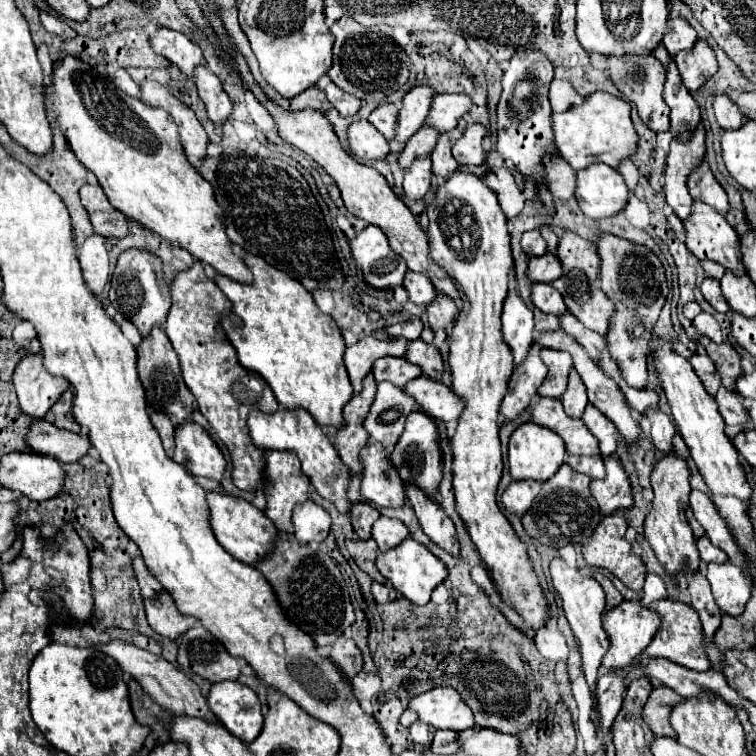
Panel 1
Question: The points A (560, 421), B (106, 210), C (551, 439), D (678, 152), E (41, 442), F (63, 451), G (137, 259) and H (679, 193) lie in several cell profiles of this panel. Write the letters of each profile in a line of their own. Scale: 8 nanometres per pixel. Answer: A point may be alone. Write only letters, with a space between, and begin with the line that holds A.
A
B
C
D H
E F
G

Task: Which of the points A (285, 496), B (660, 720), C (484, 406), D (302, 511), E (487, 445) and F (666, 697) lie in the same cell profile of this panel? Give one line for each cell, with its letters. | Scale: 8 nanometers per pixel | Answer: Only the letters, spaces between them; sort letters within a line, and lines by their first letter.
A
B F
C E
D

